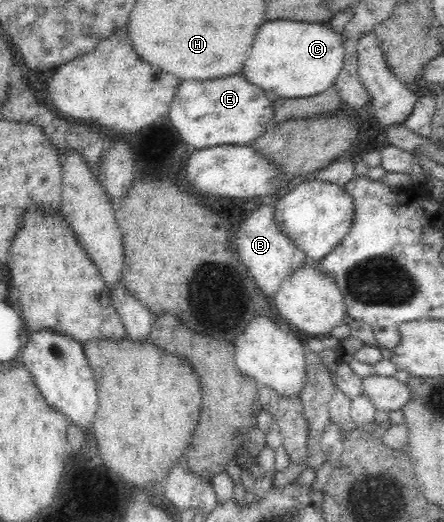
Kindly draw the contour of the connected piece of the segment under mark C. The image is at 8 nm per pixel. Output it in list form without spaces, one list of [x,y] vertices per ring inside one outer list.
[[[271,20],[259,26],[247,60],[243,62],[243,76],[249,84],[261,88],[269,100],[275,98],[310,97],[334,84],[344,65],[344,44],[342,34],[334,33],[328,22],[299,22],[289,20]]]

